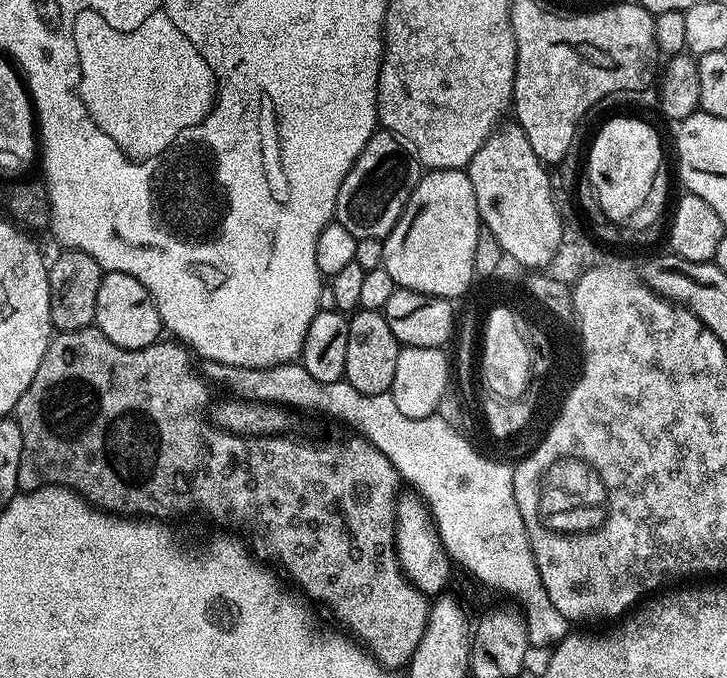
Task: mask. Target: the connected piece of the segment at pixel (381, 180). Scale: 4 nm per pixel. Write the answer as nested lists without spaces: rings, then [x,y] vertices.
[[[387,130],[372,133],[362,154],[352,164],[336,199],[335,223],[346,226],[356,240],[384,237],[392,233],[406,202],[412,197],[422,175],[422,165],[399,136]]]

